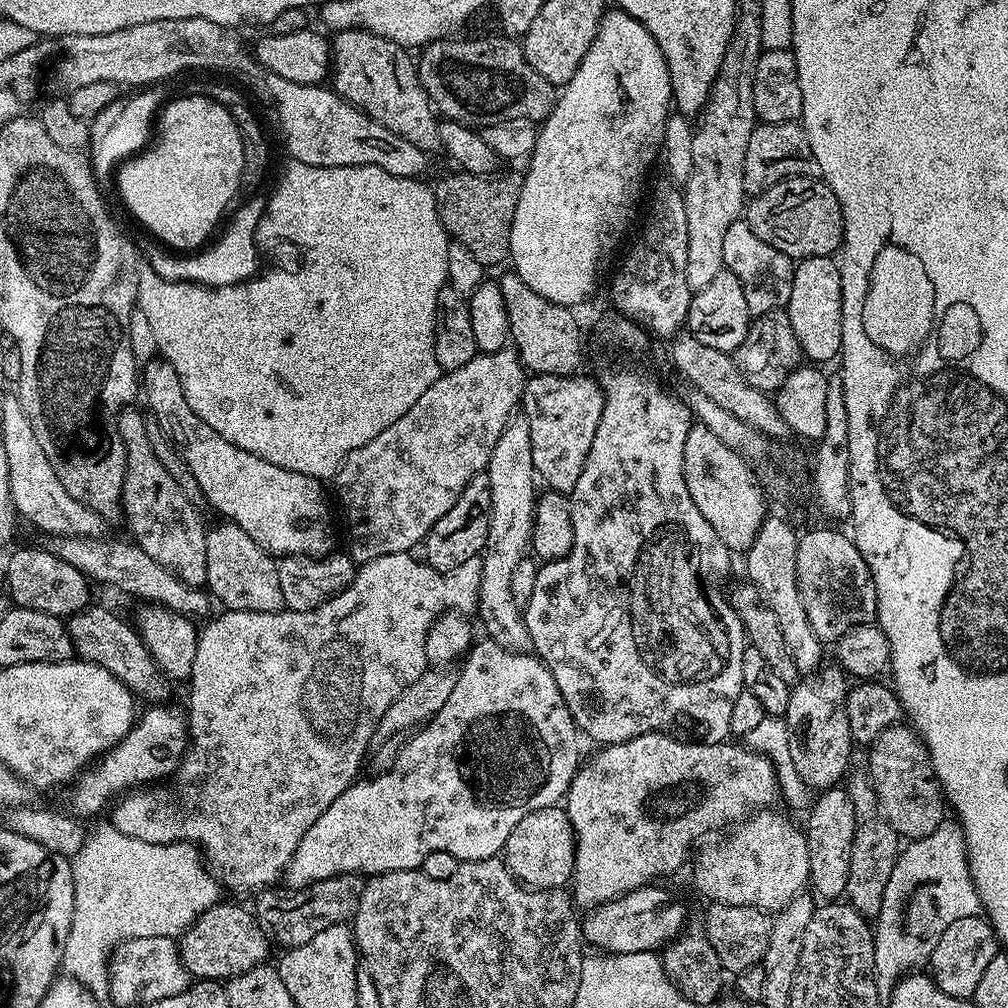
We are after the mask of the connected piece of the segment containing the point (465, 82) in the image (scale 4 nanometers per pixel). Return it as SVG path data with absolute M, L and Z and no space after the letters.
M503 34L497 35L497 40L472 40L462 38L462 68L458 68L458 52L456 64L452 62L452 48L444 46L444 38L433 40L419 49L418 59L415 61L417 74L420 75L421 86L432 101L432 107L444 120L453 120L459 124L466 124L476 130L483 130L487 124L497 124L510 118L522 118L533 122L543 122L552 113L556 105L557 89L549 80L542 78L530 62L526 62L521 41L509 38Z

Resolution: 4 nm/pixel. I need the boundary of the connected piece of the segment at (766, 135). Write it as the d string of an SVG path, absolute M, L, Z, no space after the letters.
M757 123L756 128L750 134L750 142L746 142L744 169L742 170L744 191L749 197L758 196L774 186L775 183L790 179L791 176L816 178L819 175L818 158L814 158L814 150L810 150L810 142L799 123Z

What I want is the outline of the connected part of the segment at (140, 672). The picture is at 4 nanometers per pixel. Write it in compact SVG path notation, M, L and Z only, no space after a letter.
M89 606L67 617L66 623L72 639L72 649L79 659L89 660L91 664L110 670L110 674L114 674L114 678L118 678L122 686L132 691L133 697L141 701L149 700L149 705L160 706L171 701L168 699L172 696L173 685L169 677L160 671L150 650L144 645L144 639L129 621L128 625L118 613L111 612L108 608Z

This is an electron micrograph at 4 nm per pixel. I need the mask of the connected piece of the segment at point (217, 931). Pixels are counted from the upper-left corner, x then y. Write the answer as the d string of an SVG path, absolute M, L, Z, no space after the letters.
M221 902L199 913L196 921L179 937L180 961L196 980L227 982L269 959L268 940L270 944L269 933L249 909L247 912L240 904Z

